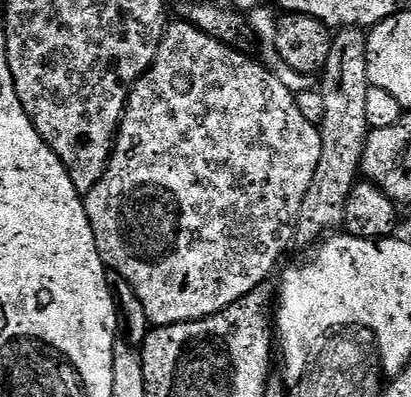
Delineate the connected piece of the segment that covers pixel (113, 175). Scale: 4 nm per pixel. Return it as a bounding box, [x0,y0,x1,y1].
[84,20,322,327]

